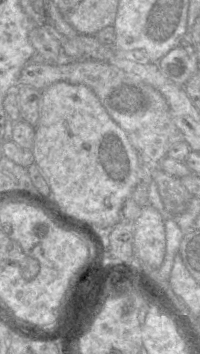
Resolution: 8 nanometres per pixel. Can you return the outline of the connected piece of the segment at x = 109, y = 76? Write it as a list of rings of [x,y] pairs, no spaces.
[[[79,59],[65,64],[26,64],[21,70],[18,84],[42,91],[60,81],[83,84],[95,93],[109,116],[125,131],[143,165],[158,167],[159,162],[167,156],[169,149],[184,140],[182,133],[173,122],[164,96],[136,76],[126,74],[113,65],[93,59]]]

